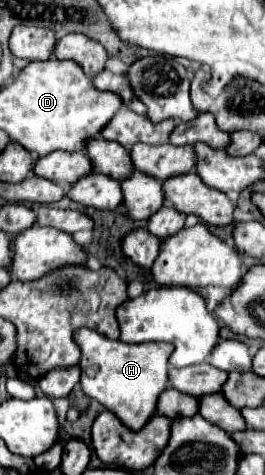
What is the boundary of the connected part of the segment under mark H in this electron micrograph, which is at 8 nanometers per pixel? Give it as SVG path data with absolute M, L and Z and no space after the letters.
M80 327L74 331L74 343L80 347L80 361L78 367L82 371L80 375L80 387L82 391L96 399L98 403L102 403L108 411L112 411L128 429L138 431L148 419L150 415L156 411L156 399L158 395L168 387L168 377L166 377L166 363L168 357L172 353L172 345L170 343L124 343L124 341L112 341L108 337L102 337L100 333L88 329L88 327Z

